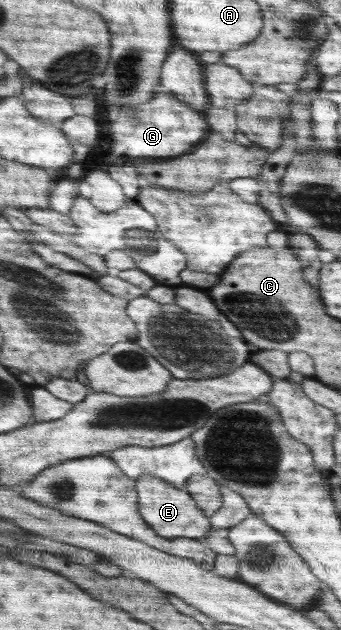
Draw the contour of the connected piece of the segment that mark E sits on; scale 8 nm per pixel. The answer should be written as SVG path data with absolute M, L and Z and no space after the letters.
M142 475L135 481L139 514L141 518L158 534L160 537L172 539L175 537L187 537L203 539L212 530L209 516L206 516L200 509L192 496L183 489L173 488L165 481L150 475Z

